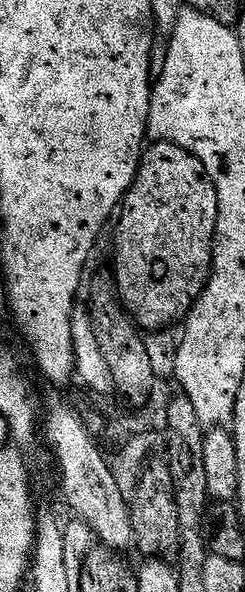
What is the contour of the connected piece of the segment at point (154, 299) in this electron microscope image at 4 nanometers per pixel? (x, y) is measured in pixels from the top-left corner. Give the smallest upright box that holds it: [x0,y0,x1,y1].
[113,142,219,332]

